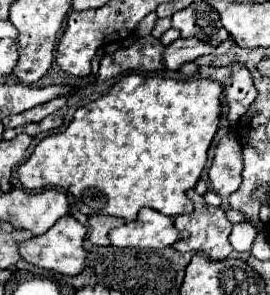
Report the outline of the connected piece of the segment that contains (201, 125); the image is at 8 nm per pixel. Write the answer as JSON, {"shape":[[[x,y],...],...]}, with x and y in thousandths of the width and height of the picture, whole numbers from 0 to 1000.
{"shape":[[[481,247],[459,254],[393,322],[378,322],[370,336],[341,342],[326,356],[326,383],[311,397],[274,397],[274,410],[222,451],[193,451],[178,464],[163,464],[119,512],[119,525],[67,566],[67,607],[74,620],[111,641],[170,641],[170,634],[222,634],[237,647],[252,647],[267,668],[281,668],[281,695],[296,702],[304,722],[319,729],[415,729],[415,736],[452,736],[467,749],[496,749],[511,715],[526,702],[563,702],[607,729],[652,736],[674,722],[711,722],[719,695],[704,675],[689,675],[689,647],[711,641],[733,607],[748,600],[748,580],[763,566],[770,546],[770,505],[785,492],[785,471],[815,431],[815,383],[822,383],[822,295],[815,281],[793,281],[778,268],[741,268],[741,261],[711,261],[711,268],[615,268],[615,261],[585,261],[585,254],[519,254],[519,247]]]}

